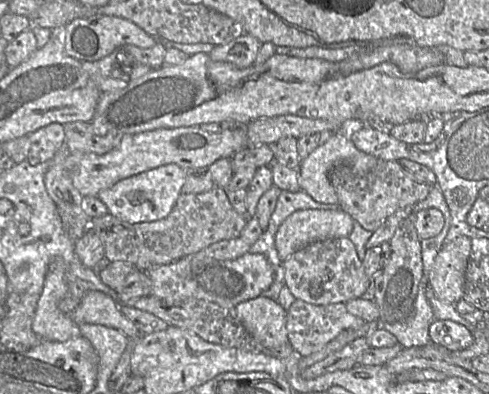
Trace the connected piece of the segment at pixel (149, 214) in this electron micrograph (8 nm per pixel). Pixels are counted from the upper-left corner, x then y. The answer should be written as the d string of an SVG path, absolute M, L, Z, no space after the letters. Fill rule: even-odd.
M167 164L124 178L102 190L97 196L106 205L108 213L129 223L161 220L174 208L186 181L187 170L177 164Z

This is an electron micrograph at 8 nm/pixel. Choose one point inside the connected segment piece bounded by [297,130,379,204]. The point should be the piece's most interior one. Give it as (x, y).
(313, 172)

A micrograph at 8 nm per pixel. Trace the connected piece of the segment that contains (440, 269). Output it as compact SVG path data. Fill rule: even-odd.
M460 236L444 244L429 273L429 285L437 298L457 303L463 298L465 271L471 253L471 238Z

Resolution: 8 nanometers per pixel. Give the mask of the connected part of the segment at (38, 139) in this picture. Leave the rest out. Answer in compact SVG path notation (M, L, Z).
M52 123L38 129L29 136L29 152L26 160L31 165L52 160L65 145L64 125Z

